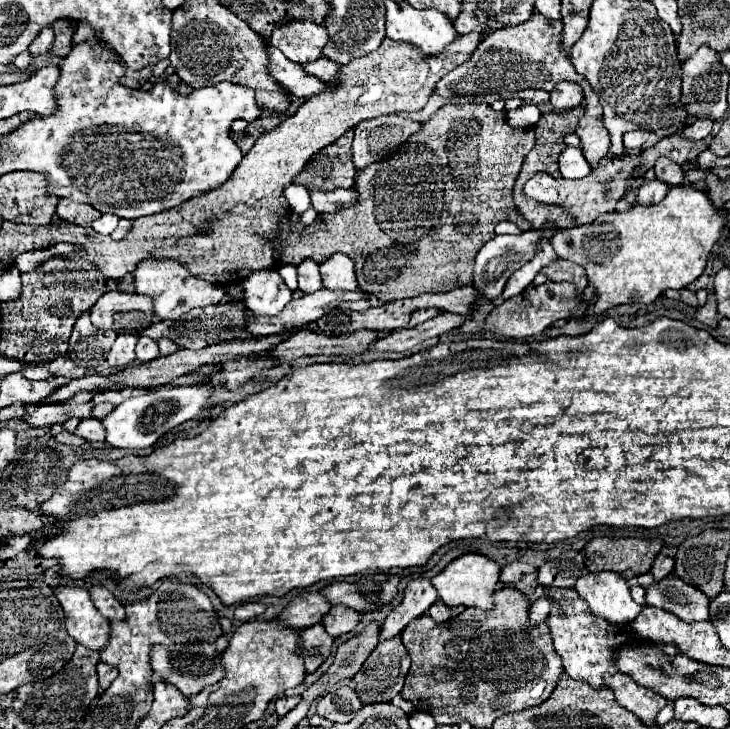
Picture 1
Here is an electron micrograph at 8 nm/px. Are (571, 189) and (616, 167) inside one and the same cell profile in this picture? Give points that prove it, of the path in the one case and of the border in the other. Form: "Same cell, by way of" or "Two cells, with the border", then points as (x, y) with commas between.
Same cell, by way of (593, 178)

